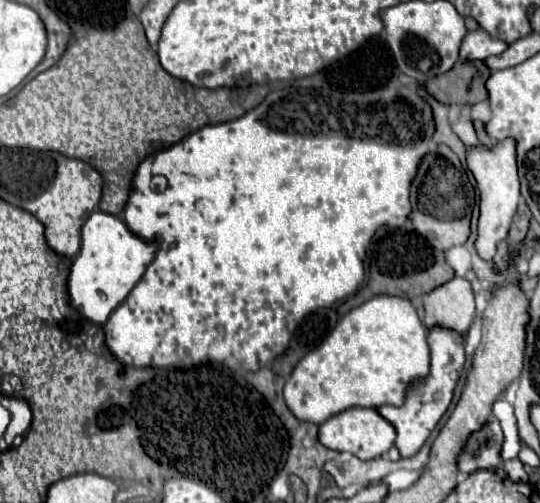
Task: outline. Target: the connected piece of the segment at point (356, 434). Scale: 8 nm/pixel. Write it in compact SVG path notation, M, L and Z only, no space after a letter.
M348 408L344 412L328 418L324 424L320 424L318 440L326 448L332 448L338 452L350 452L356 458L368 462L368 460L374 460L374 458L386 454L394 446L396 428L384 416L380 416L380 412L374 408Z

